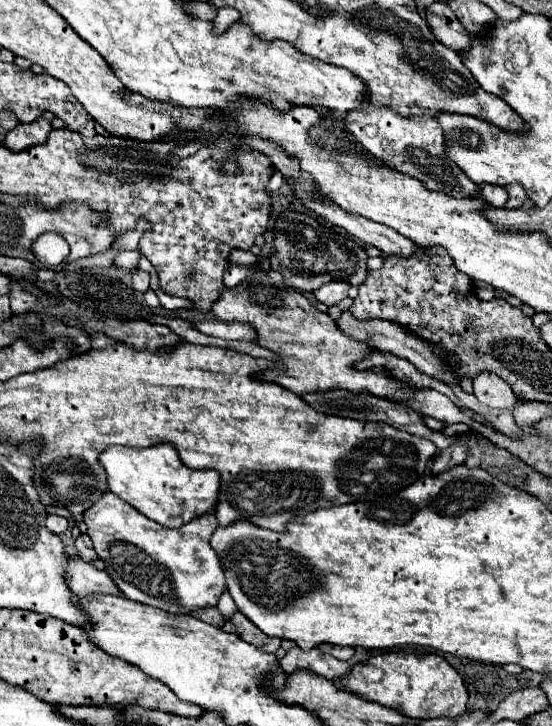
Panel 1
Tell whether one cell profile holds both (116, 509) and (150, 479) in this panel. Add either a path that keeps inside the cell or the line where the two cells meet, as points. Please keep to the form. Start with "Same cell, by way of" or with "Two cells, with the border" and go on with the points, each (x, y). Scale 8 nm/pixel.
Two cells, with the border (109, 491), (119, 496), (124, 502), (128, 502), (137, 511), (148, 516), (150, 520), (155, 520), (166, 528), (178, 528)

